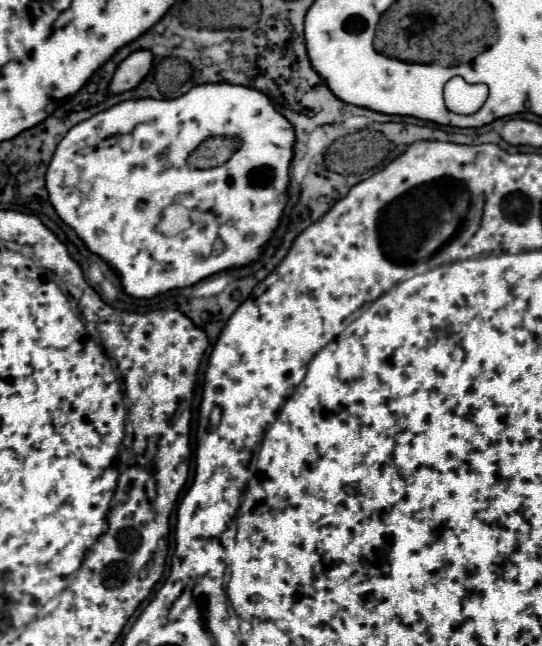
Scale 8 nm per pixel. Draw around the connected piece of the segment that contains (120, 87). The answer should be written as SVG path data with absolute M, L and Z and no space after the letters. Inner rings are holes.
M137 50L129 58L125 58L113 76L109 92L121 94L125 90L133 90L151 70L151 60L153 60L153 54L147 50Z

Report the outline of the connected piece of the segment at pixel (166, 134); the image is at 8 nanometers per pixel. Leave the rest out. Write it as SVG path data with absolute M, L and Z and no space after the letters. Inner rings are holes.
M203 84L175 100L127 100L75 124L59 142L45 176L49 202L59 218L87 244L87 248L119 272L123 290L129 296L151 298L171 288L197 284L215 272L245 266L259 258L287 204L293 142L295 132L287 118L273 108L271 100L263 92L247 86ZM125 134L135 138L133 146ZM209 136L239 138L241 146L223 166L213 170L191 170L187 166L189 152ZM173 202L191 210L193 226L187 232L163 236L157 230L157 224L163 210Z

